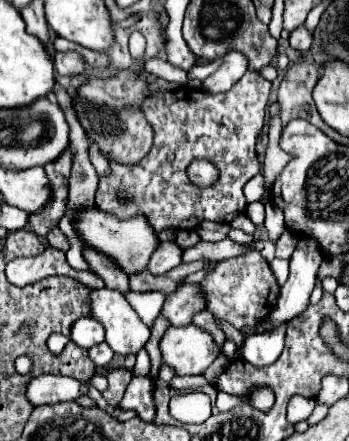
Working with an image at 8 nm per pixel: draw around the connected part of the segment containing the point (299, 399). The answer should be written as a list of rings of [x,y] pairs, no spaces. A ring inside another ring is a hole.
[[[292,396],[288,402],[288,422],[296,424],[298,420],[306,420],[310,416],[310,412],[314,410],[316,402],[312,398],[304,398],[304,396]]]

